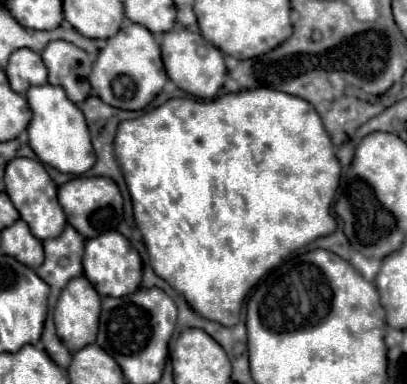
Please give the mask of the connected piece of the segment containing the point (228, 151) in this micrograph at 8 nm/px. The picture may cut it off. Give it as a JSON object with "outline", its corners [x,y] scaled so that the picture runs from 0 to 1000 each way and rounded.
{"outline":[[[631,227],[631,232],[612,232],[592,242],[558,242],[523,263],[415,258],[400,273],[351,294],[346,305],[312,310],[292,326],[287,352],[283,352],[283,404],[302,440],[302,456],[307,456],[317,503],[322,503],[327,560],[351,612],[376,706],[396,727],[405,727],[440,768],[450,768],[459,789],[474,799],[474,810],[484,810],[504,831],[533,836],[558,852],[587,841],[587,810],[592,810],[597,779],[656,706],[688,690],[713,659],[769,633],[779,617],[808,612],[828,596],[828,576],[813,560],[813,529],[818,529],[818,513],[833,482],[838,430],[823,409],[813,357],[799,341],[784,294],[759,263],[740,253],[725,253],[725,247],[681,237],[681,232],[661,232],[661,227]]]}

